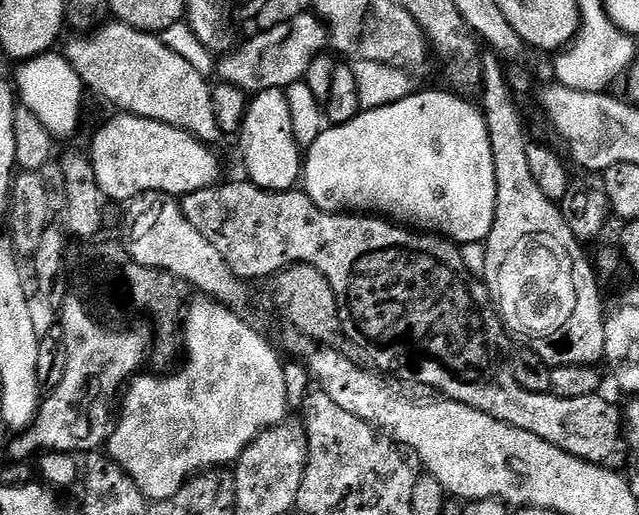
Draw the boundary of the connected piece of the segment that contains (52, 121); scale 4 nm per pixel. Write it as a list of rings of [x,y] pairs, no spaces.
[[[44,55],[35,57],[34,60],[20,64],[19,69],[19,89],[17,85],[17,97],[29,111],[37,115],[45,123],[45,127],[51,131],[51,136],[56,139],[71,137],[75,133],[75,128],[83,121],[83,93],[85,86],[83,80],[73,71],[73,67],[67,64],[66,56]]]

